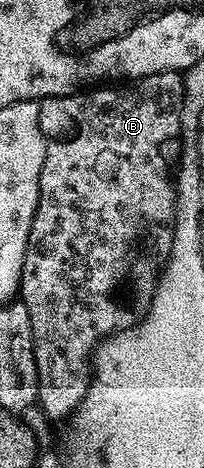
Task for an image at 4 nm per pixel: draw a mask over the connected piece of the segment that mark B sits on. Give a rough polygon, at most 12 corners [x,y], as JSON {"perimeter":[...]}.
{"perimeter":[[184,76],[47,96],[18,299],[38,408],[174,249]]}

